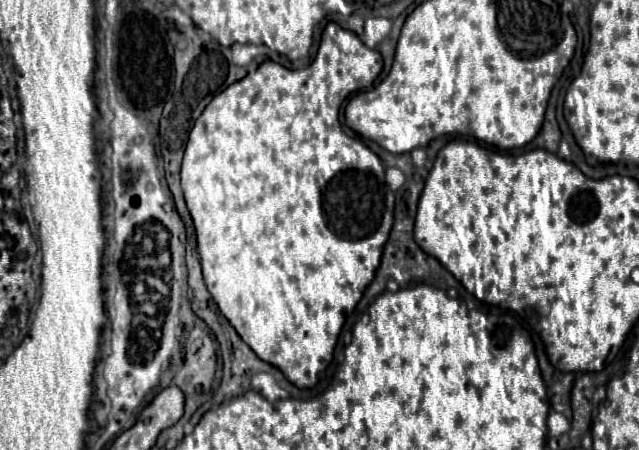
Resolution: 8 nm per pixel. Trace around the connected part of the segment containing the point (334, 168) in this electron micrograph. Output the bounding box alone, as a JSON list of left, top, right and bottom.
[181,23,393,387]

